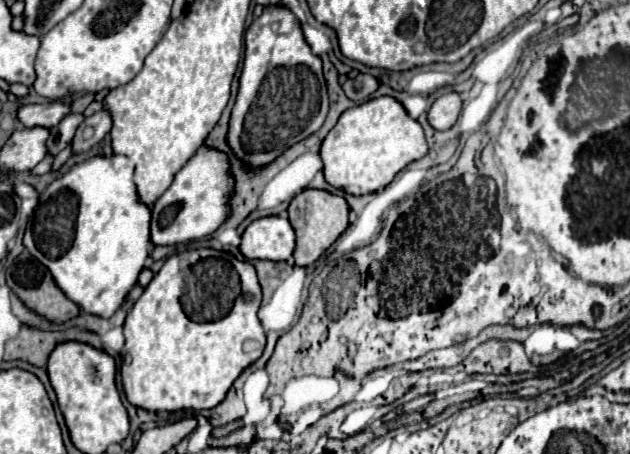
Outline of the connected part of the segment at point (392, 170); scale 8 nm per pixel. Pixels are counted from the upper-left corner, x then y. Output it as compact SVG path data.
M392 96L372 98L348 108L320 148L326 182L350 194L370 194L388 186L402 168L426 154L428 144L422 126L418 120L412 120L408 112L404 112L404 106Z

